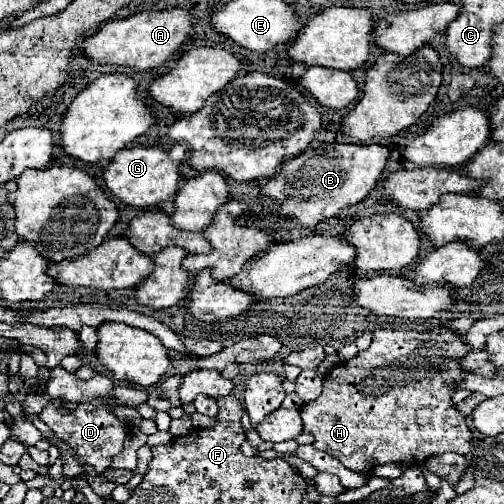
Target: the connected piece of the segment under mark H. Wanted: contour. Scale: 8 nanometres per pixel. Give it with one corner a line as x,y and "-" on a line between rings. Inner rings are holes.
380,328
373,331
372,346
364,352
358,352
356,358
352,358
350,362
346,364
338,364
330,370
328,378
324,380
324,388
322,388
322,394
312,400
312,402
306,402
300,412
302,412
302,422
304,422
304,430
310,432
316,440
314,440
314,446
318,450
324,450
328,454
332,454
334,458
338,458
346,468
350,470
356,470
356,472
372,472
378,464
388,464
388,462
396,462
396,464
402,464
402,466
420,466
424,460
428,460
430,456
436,456
436,454
444,454
444,452
458,452
458,454
468,454
470,452
470,438
472,438
472,432
468,430
466,422
464,422
464,416
456,410
456,406
452,404
450,396
452,396
452,384
454,380
462,378
462,372
464,368
460,368
458,360
462,356
466,356
470,350
464,342
464,338
448,328
440,328
440,330
392,330
388,328

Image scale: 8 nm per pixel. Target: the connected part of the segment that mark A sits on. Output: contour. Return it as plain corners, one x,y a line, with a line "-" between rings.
186,8
168,10
148,10
134,14
124,20
106,22
96,34
86,38
84,54
98,64
128,64
134,70
150,70
166,64
174,52
178,52
184,42
190,40
194,28
194,14

